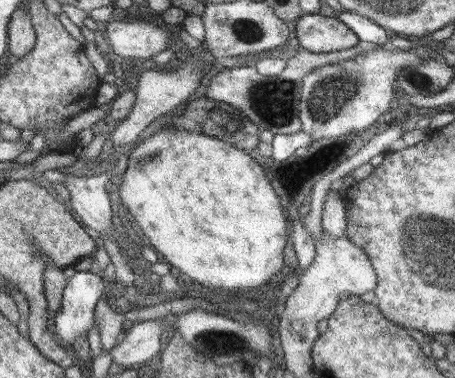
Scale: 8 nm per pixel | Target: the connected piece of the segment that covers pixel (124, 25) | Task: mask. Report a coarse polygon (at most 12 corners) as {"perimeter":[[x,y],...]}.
{"perimeter":[[154,22],[107,25],[113,52],[149,59],[169,46],[170,29]]}

